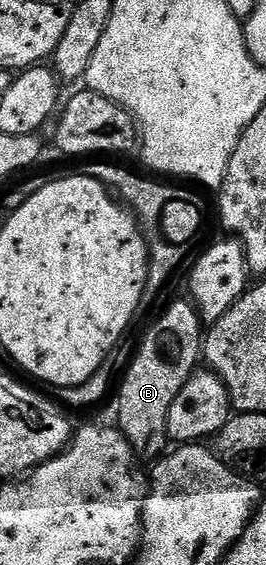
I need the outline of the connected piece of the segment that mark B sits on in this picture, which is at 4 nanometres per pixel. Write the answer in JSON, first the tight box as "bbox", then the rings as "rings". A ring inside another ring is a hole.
{"bbox":[115,298,203,457],"rings":[[[174,298],[169,306],[148,324],[149,332],[142,337],[133,359],[131,355],[128,360],[123,378],[115,391],[116,426],[141,457],[145,455],[157,457],[166,450],[167,413],[171,409],[171,401],[179,397],[179,389],[187,385],[187,381],[193,372],[198,370],[203,359],[201,316],[197,314],[196,307],[188,298],[181,298]]]}

